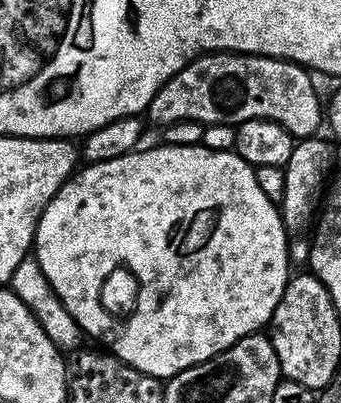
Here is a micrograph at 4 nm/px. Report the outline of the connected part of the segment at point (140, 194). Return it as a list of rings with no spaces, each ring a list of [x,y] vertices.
[[[202,144],[197,146],[158,145],[159,146],[151,146],[148,150],[146,150],[146,148],[132,150],[131,153],[125,156],[117,156],[117,160],[105,160],[104,162],[93,162],[84,165],[82,169],[72,174],[71,177],[68,178],[66,184],[53,196],[53,200],[49,200],[49,204],[45,208],[45,212],[37,224],[37,228],[35,229],[35,241],[33,243],[33,257],[41,264],[41,272],[45,272],[45,280],[49,280],[53,292],[57,292],[61,304],[65,304],[69,316],[73,316],[73,320],[77,320],[80,331],[82,331],[86,337],[88,334],[89,337],[96,338],[99,342],[104,342],[107,346],[103,346],[106,347],[111,354],[115,355],[123,362],[127,362],[133,368],[139,369],[145,374],[151,374],[154,378],[166,380],[185,368],[196,366],[205,360],[209,360],[213,356],[217,356],[225,348],[229,348],[237,340],[241,340],[245,337],[246,334],[262,331],[264,327],[270,323],[273,312],[277,308],[277,304],[281,300],[281,296],[285,292],[285,288],[289,281],[289,273],[287,274],[287,266],[289,267],[289,235],[287,233],[287,227],[283,225],[283,215],[280,207],[273,200],[269,200],[269,196],[265,196],[265,192],[257,185],[257,176],[255,175],[256,167],[249,165],[240,154],[236,154],[234,150],[210,150],[202,146]]]

